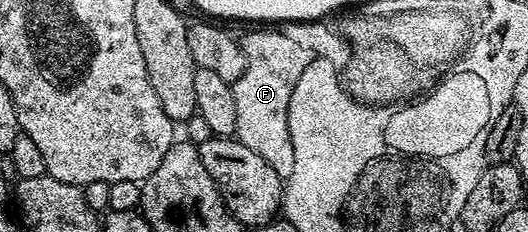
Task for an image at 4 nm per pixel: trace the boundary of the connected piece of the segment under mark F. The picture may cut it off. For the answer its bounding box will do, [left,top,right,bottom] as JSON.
[232,28,314,180]

